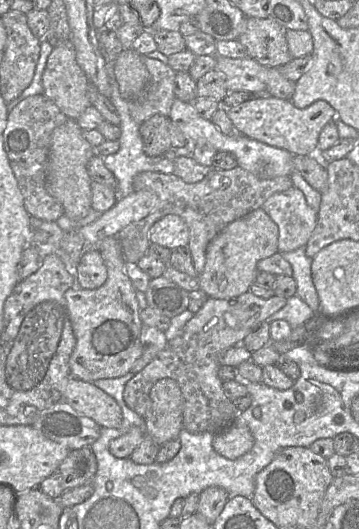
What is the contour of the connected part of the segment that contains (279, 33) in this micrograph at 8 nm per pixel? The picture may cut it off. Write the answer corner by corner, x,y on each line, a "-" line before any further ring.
247,18
245,30
238,41
247,49
249,57
263,67
279,68
293,59
288,49
286,34
287,29
272,18

